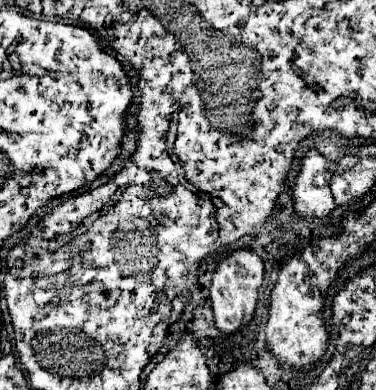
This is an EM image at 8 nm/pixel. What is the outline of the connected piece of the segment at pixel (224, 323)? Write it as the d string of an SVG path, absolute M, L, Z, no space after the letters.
M238 248L230 256L220 260L210 280L210 300L212 300L212 310L214 310L218 330L222 330L224 334L232 334L240 326L252 320L262 276L264 276L264 264L260 256L250 248Z

